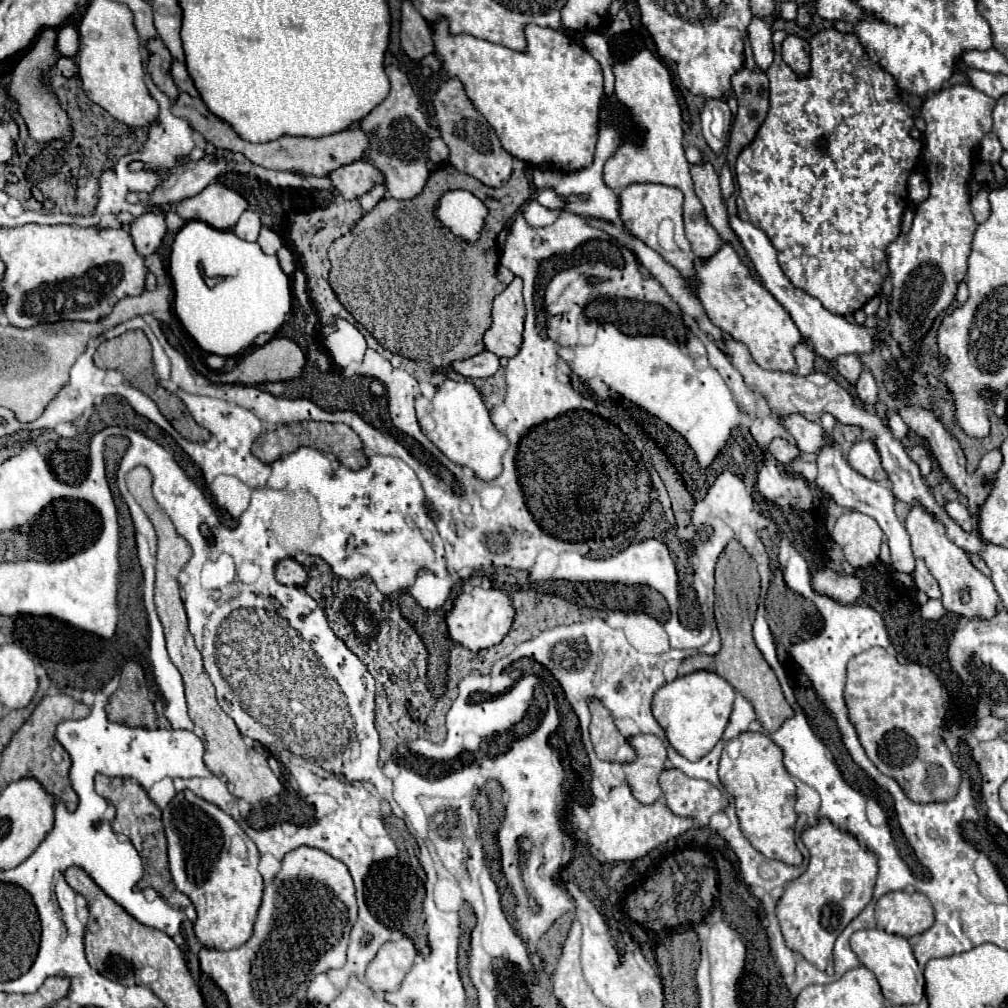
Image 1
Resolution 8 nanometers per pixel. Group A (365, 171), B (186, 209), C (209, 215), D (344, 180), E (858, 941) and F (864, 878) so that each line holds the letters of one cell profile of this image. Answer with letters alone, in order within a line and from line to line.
A D
B C
E
F

